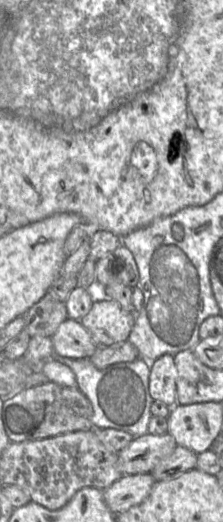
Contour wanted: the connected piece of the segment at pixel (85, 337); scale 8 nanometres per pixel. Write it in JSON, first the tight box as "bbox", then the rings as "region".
{"bbox":[51,319,98,358],"region":[[[66,319],[51,339],[54,352],[67,358],[90,358],[98,349],[90,333],[79,320]]]}

